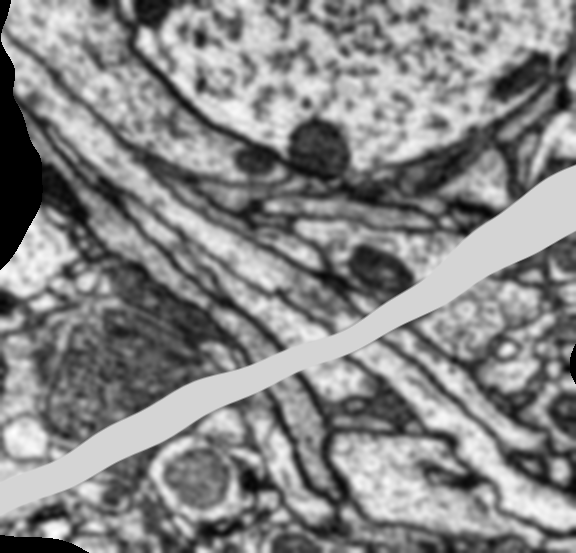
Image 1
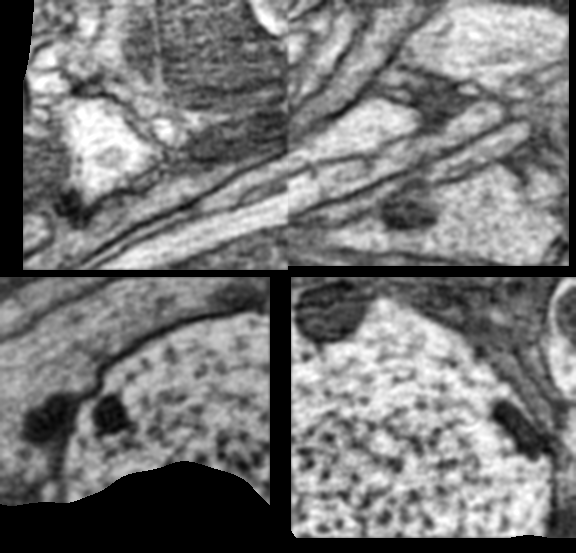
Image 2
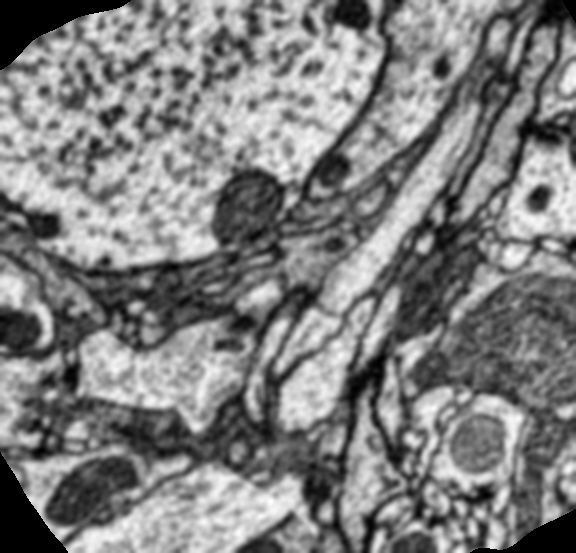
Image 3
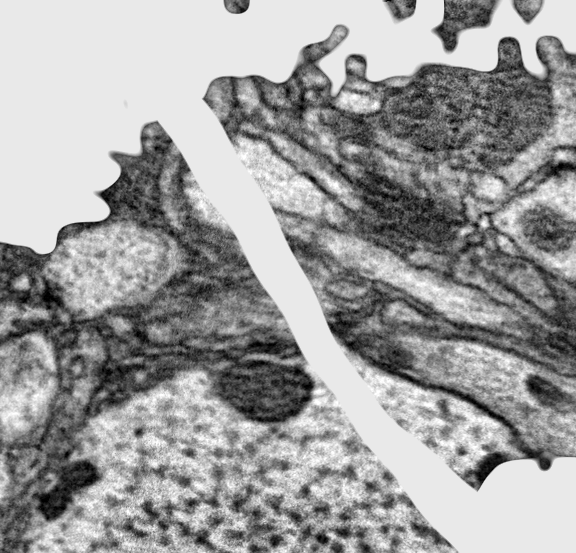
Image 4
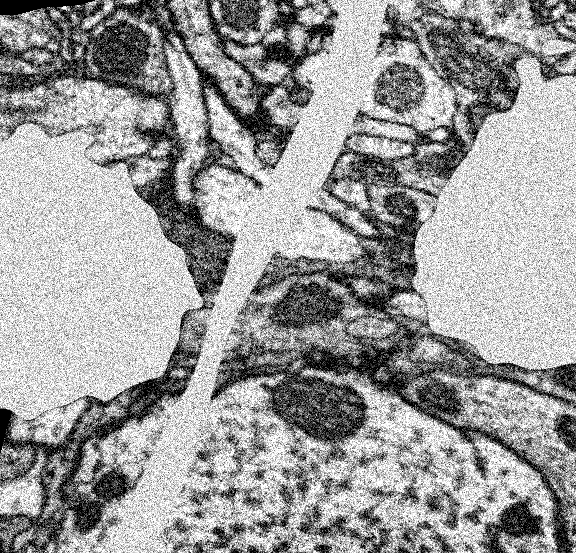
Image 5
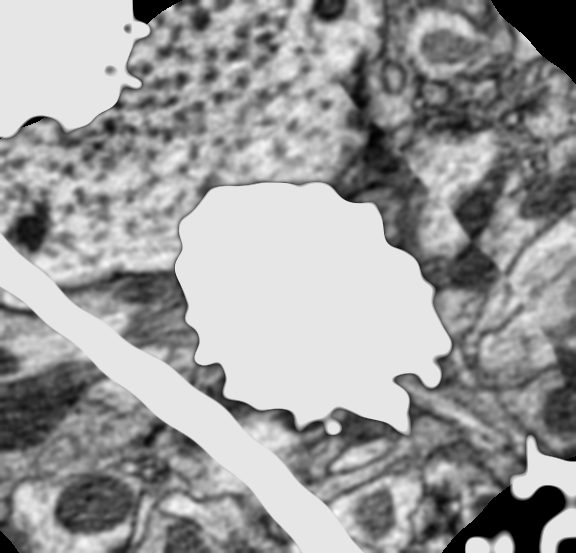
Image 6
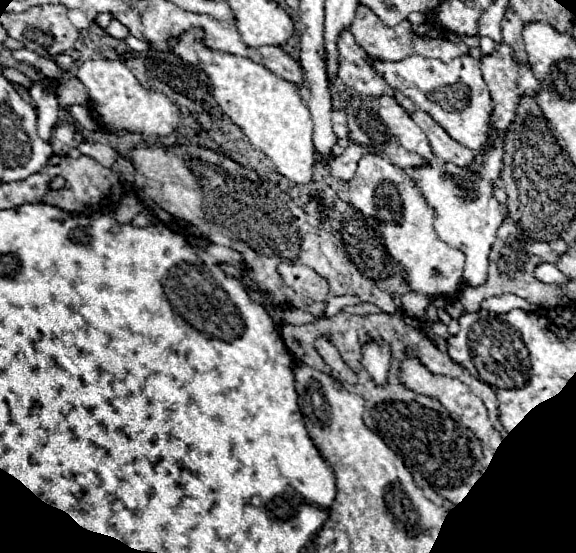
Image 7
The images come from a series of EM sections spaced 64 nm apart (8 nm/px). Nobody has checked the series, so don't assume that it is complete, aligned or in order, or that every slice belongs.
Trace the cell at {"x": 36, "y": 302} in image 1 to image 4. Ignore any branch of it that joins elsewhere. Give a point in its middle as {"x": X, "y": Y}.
{"x": 562, "y": 157}

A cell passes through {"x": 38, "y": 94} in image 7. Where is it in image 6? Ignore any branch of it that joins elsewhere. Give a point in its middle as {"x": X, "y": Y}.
{"x": 484, "y": 93}

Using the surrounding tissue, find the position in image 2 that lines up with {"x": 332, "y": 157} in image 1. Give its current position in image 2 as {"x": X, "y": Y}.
{"x": 346, "y": 307}

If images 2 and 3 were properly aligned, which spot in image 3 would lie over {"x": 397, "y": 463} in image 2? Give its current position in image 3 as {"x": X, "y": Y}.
{"x": 106, "y": 122}

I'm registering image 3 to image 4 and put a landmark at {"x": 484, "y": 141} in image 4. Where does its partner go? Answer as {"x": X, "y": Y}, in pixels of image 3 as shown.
{"x": 526, "y": 304}

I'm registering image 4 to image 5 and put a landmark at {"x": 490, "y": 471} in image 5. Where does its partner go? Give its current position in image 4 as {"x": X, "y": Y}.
{"x": 461, "y": 426}

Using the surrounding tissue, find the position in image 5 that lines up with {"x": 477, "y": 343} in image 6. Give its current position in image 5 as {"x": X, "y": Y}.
{"x": 166, "y": 155}

